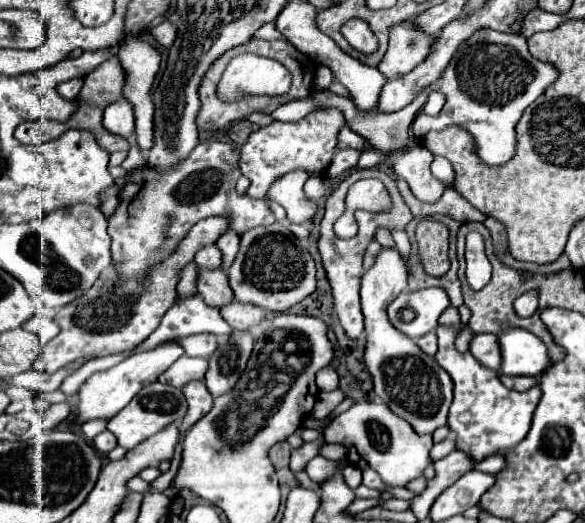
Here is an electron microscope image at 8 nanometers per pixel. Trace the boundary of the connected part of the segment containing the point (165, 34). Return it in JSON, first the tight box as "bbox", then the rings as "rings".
{"bbox":[149,21,177,47],"rings":[[[163,21],[161,25],[151,27],[151,29],[149,29],[149,33],[155,37],[155,41],[157,41],[159,45],[163,45],[163,47],[171,47],[171,43],[175,41],[177,27],[175,27],[173,23],[169,23],[169,21]]]}

